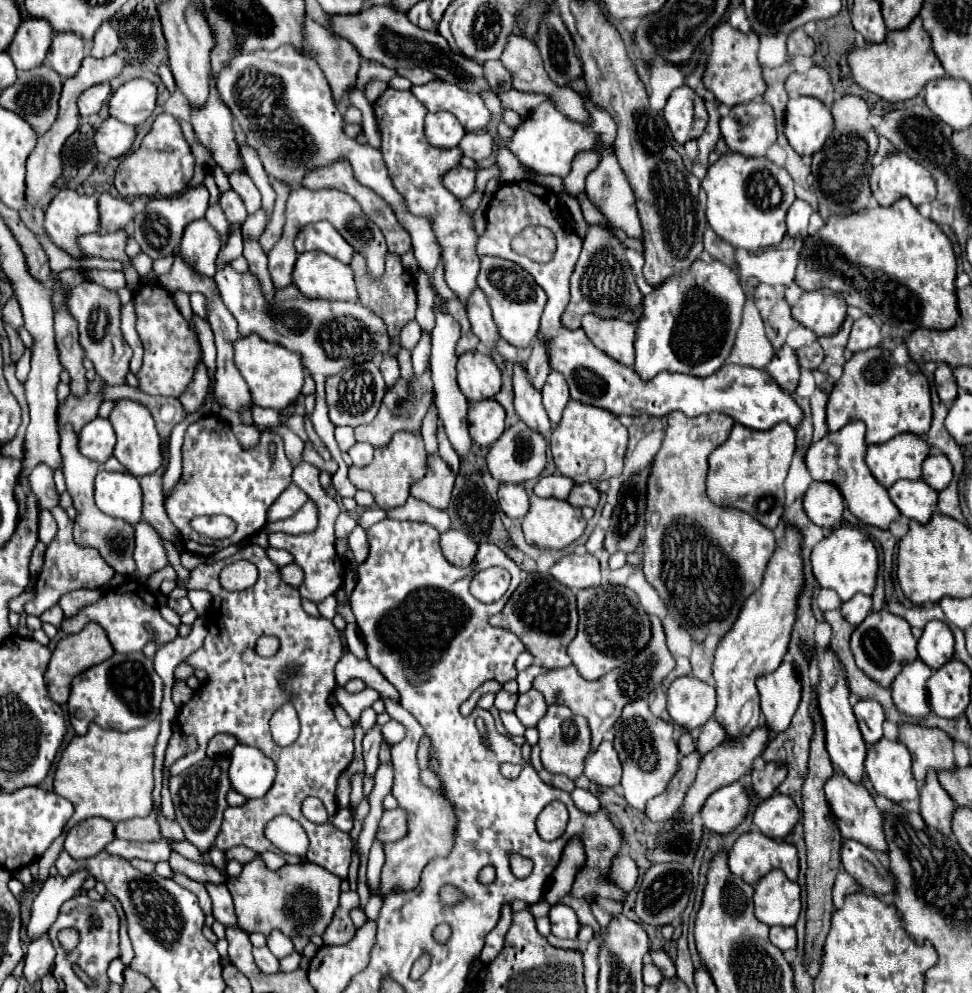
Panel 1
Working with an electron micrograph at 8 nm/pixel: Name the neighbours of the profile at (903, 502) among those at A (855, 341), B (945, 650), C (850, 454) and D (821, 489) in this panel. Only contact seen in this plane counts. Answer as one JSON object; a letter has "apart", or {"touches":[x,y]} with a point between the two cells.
{"A":"apart","B":"apart","C":{"touches":[893,502]},"D":"apart"}

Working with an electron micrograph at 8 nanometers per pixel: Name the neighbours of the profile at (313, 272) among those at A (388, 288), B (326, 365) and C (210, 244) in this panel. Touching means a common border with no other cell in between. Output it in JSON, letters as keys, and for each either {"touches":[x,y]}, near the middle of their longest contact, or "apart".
{"A":{"touches":[353,276]},"B":{"touches":[310,297]},"C":"apart"}

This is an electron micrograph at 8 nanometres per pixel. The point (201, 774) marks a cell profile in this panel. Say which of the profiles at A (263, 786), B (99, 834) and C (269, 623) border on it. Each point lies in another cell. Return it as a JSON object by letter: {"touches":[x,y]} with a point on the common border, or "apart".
{"A":{"touches":[228,772]},"B":"apart","C":{"touches":[189,767]}}

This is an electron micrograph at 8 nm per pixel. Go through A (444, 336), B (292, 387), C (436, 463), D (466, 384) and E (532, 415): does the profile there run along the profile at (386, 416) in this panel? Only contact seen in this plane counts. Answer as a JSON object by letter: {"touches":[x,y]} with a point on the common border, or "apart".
{"A":{"touches":[432,384]},"B":"apart","C":"apart","D":"apart","E":"apart"}

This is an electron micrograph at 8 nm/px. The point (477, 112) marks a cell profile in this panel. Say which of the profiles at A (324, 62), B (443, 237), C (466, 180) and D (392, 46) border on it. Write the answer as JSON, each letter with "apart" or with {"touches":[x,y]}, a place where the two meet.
{"A":"apart","B":{"touches":[419,100]},"C":"apart","D":{"touches":[458,86]}}

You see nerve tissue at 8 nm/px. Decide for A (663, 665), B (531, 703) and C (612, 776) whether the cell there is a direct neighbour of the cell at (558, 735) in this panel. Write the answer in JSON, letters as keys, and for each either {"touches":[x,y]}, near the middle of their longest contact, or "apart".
{"A":{"touches":[577,715]},"B":{"touches":[543,716]},"C":{"touches":[584,762]}}

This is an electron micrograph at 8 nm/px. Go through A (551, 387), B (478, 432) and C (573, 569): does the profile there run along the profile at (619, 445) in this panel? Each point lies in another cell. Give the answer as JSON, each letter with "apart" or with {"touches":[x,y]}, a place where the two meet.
{"A":{"touches":[562,414]},"B":"apart","C":"apart"}

